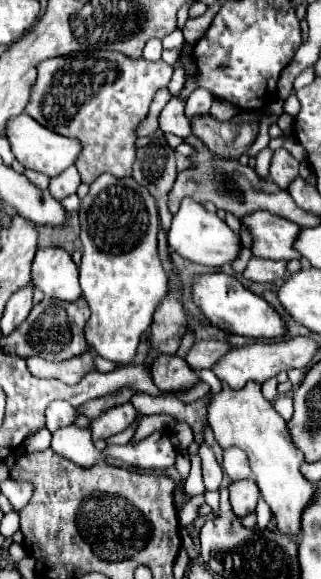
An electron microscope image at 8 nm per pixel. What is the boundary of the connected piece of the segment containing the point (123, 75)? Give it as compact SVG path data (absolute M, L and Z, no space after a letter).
M104 50L76 52L60 58L50 58L40 62L38 66L38 78L32 86L26 112L42 126L62 136L80 140L82 152L76 158L76 168L80 172L82 182L92 184L102 172L110 172L118 178L124 178L132 174L132 164L136 160L136 128L148 116L148 108L154 94L170 82L172 70L174 68L162 60L148 62L144 58L138 58L136 62L132 62L130 58L124 58L124 54L104 54Z

